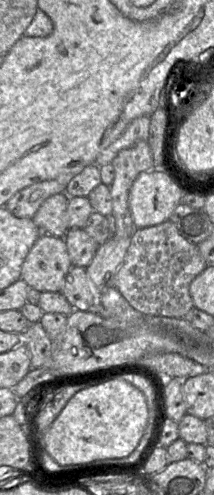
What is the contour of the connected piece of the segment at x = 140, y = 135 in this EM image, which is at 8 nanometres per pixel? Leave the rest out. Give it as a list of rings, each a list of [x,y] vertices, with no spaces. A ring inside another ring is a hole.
[[[141,116],[134,119],[123,131],[123,133],[106,149],[104,149],[95,160],[99,167],[111,164],[117,154],[135,145],[139,141],[147,141],[149,137],[150,116]]]

